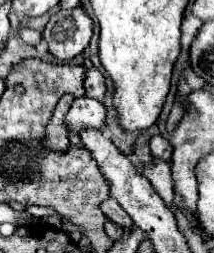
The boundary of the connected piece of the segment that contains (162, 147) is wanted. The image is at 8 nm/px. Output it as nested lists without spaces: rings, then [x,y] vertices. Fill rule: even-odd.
[[[152,136],[152,140],[150,140],[150,152],[152,152],[156,158],[170,160],[172,146],[170,146],[170,142],[168,142],[164,136]]]

